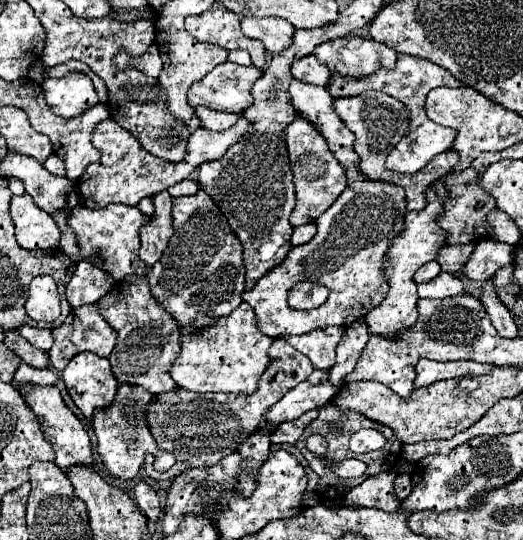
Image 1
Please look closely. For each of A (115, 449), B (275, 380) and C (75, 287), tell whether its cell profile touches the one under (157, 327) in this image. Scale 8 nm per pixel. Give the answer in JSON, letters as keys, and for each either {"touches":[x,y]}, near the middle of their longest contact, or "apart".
{"A":{"touches":[137,385]},"B":{"touches":[166,391]},"C":{"touches":[107,292]}}

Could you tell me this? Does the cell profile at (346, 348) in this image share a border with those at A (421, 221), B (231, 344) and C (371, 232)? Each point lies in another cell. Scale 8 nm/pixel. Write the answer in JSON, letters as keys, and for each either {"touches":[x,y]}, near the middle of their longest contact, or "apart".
{"A":{"touches":[367,326]},"B":"apart","C":{"touches":[353,320]}}

